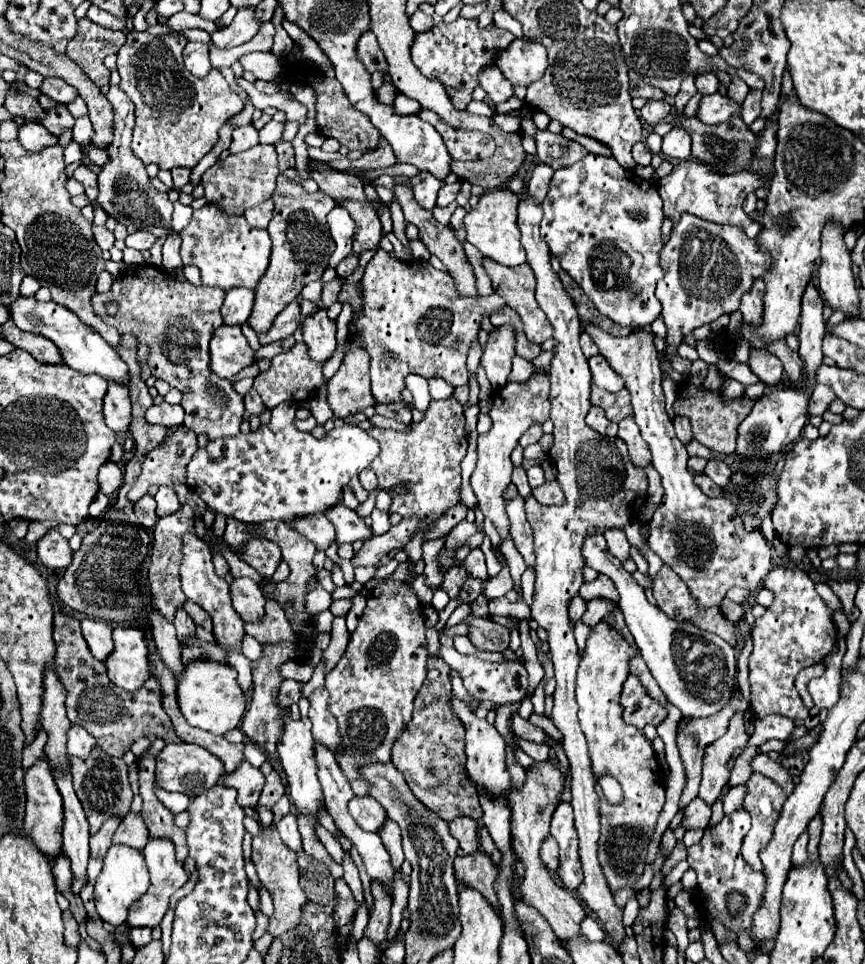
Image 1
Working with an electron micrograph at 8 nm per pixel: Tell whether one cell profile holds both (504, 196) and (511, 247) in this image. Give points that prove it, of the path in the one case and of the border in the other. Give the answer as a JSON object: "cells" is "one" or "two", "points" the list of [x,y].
{"cells":"one","points":[[499,237]]}

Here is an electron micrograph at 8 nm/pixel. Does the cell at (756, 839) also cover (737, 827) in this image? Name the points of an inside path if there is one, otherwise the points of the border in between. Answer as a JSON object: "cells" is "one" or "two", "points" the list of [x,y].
{"cells":"two","points":[[742,806],[750,812],[752,824],[748,834],[744,837],[741,852],[746,863],[752,869],[755,869],[757,872],[763,872]]}

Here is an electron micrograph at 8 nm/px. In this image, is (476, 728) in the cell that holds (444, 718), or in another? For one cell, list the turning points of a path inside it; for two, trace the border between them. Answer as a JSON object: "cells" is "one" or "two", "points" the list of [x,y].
{"cells":"two","points":[[453,696],[451,700],[453,712],[462,720],[466,728],[465,752],[467,762],[465,762],[465,768],[468,777],[473,783]]}

